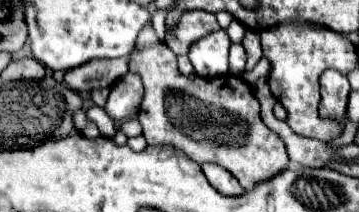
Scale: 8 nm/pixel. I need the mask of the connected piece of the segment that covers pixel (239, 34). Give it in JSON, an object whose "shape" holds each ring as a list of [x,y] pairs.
{"shape":[[[233,19],[227,28],[227,33],[232,43],[241,43],[246,30],[247,28],[242,23],[239,23],[236,19]]]}

